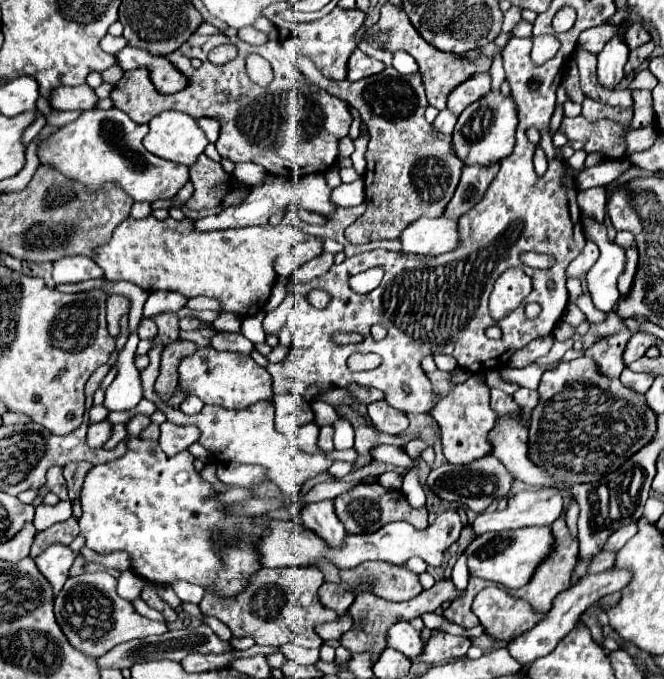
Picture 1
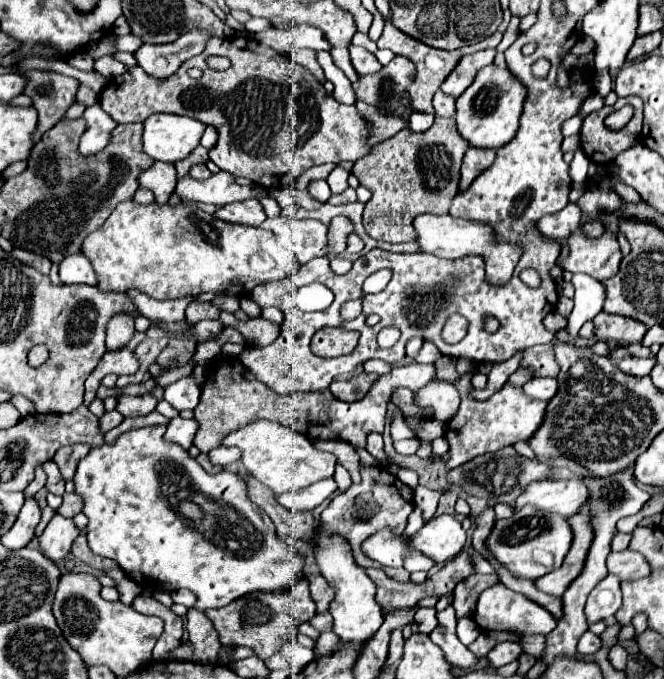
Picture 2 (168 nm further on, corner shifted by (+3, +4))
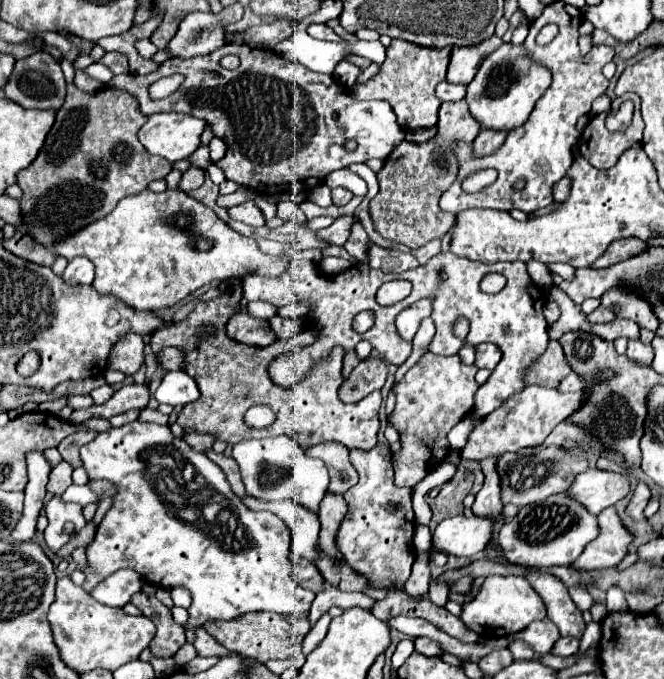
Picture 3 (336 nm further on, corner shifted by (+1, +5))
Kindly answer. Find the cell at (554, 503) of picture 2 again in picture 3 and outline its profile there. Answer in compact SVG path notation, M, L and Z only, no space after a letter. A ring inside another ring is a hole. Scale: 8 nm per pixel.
M588 469L572 481L572 487L568 487L564 495L578 501L588 513L598 515L602 509L626 497L628 491L630 491L628 475L602 469Z

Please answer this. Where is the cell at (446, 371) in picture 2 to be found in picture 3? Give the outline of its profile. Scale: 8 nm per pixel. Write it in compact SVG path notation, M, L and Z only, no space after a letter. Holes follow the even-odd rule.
M428 353L404 375L398 385L394 385L396 409L390 417L390 425L398 429L402 443L402 449L394 455L395 485L414 487L444 459L444 455L448 455L450 445L446 435L472 409L474 393L480 387L474 381L476 371L476 365L464 365L458 355L440 357Z

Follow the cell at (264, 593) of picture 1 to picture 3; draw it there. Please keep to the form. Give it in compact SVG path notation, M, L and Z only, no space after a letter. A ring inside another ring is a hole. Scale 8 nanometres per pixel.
M252 611L244 613L232 621L206 621L204 629L228 651L242 653L244 657L252 657L260 663L268 659L290 659L302 651L302 635L296 635L286 621L284 615L268 613L268 611Z

